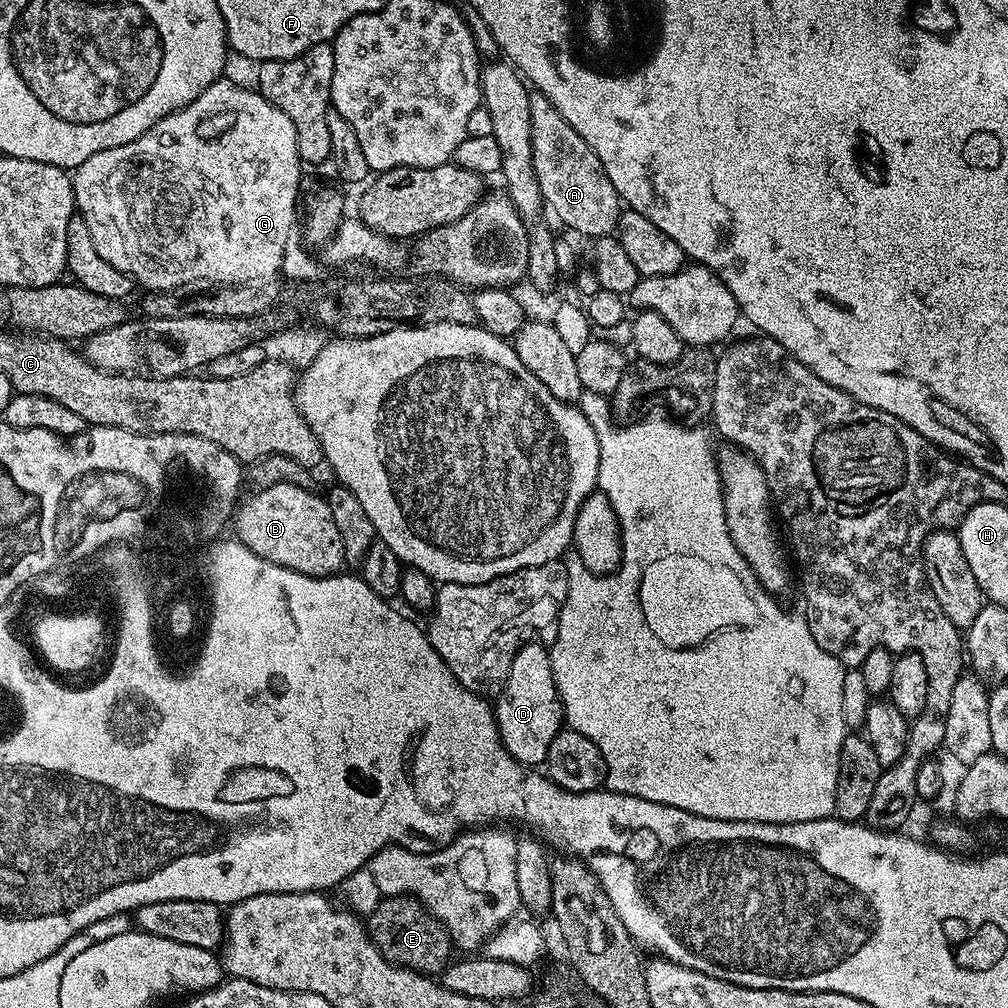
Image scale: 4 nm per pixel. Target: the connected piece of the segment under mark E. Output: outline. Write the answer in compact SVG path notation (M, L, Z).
M414 896L383 897L379 906L366 917L366 927L368 936L374 942L374 946L378 946L382 958L386 958L391 964L396 964L399 968L409 968L412 972L419 972L421 976L435 977L447 968L453 959L452 935L444 929L442 922L438 918L434 918L432 913Z

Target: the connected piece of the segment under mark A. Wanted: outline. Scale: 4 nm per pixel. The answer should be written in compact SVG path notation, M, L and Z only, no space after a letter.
M538 91L530 94L530 126L534 172L542 189L545 207L569 231L591 238L611 235L619 225L622 201L594 150L562 118L553 103Z

